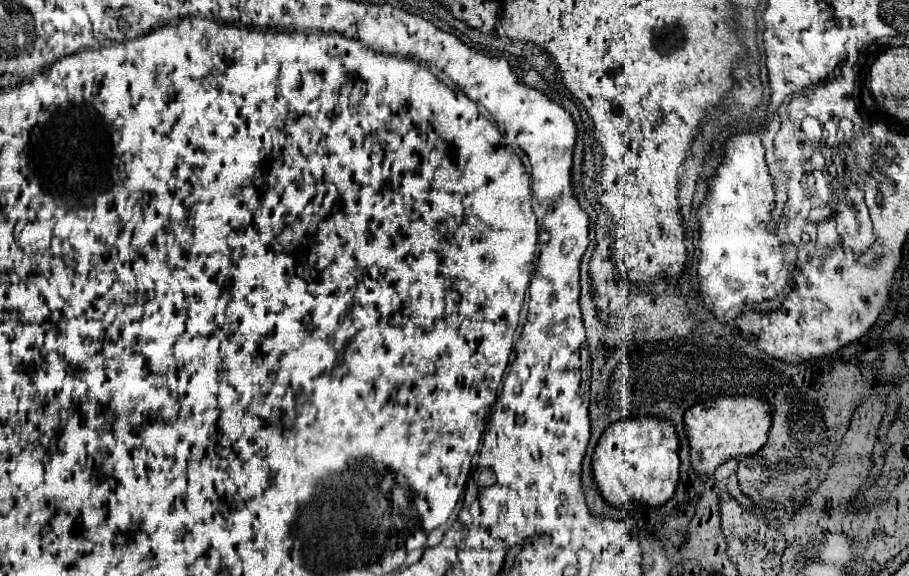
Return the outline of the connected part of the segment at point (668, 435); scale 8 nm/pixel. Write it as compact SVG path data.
M644 416L636 420L618 420L610 424L592 458L594 478L602 496L614 504L624 506L628 502L644 502L648 506L662 506L672 498L680 482L680 440L674 424L666 418Z

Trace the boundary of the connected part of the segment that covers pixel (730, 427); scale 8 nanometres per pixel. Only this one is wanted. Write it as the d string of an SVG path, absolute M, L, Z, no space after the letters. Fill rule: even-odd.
M718 396L688 408L684 422L690 438L692 468L712 474L726 460L752 456L766 444L768 428L772 426L772 406L756 396Z

